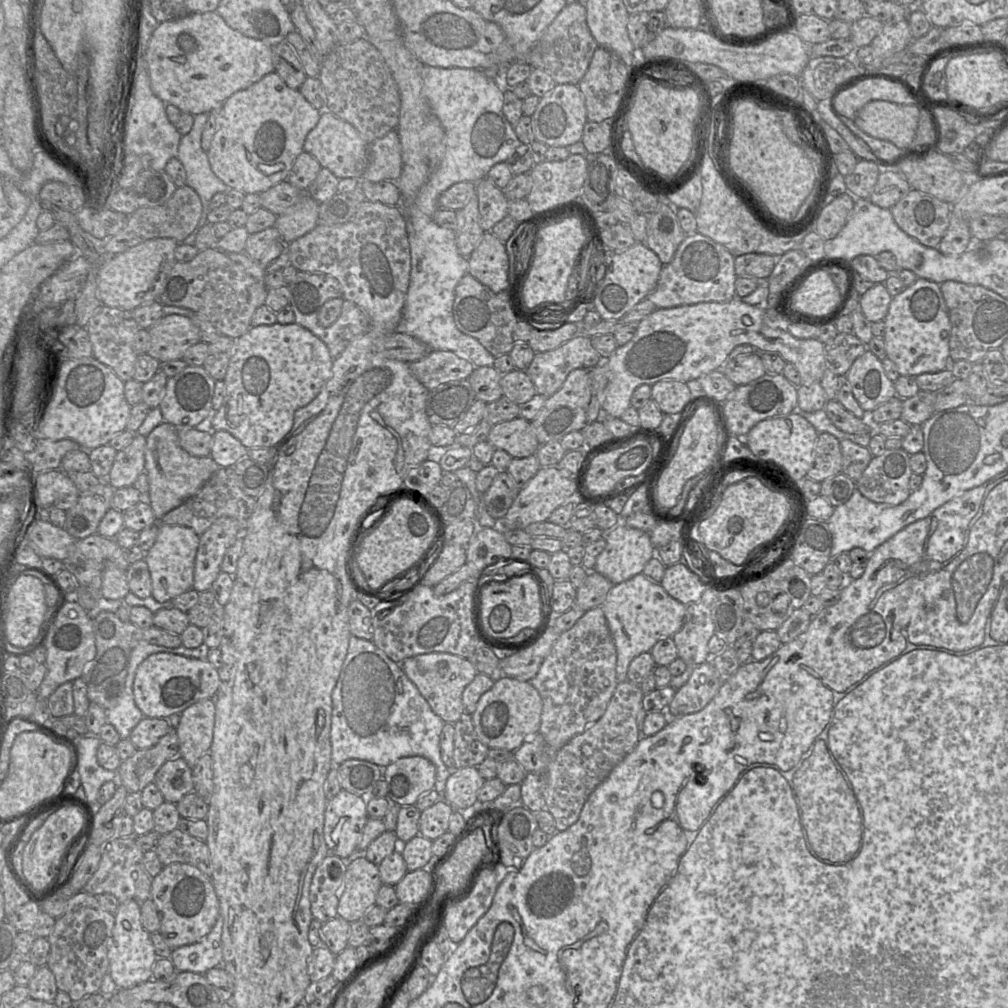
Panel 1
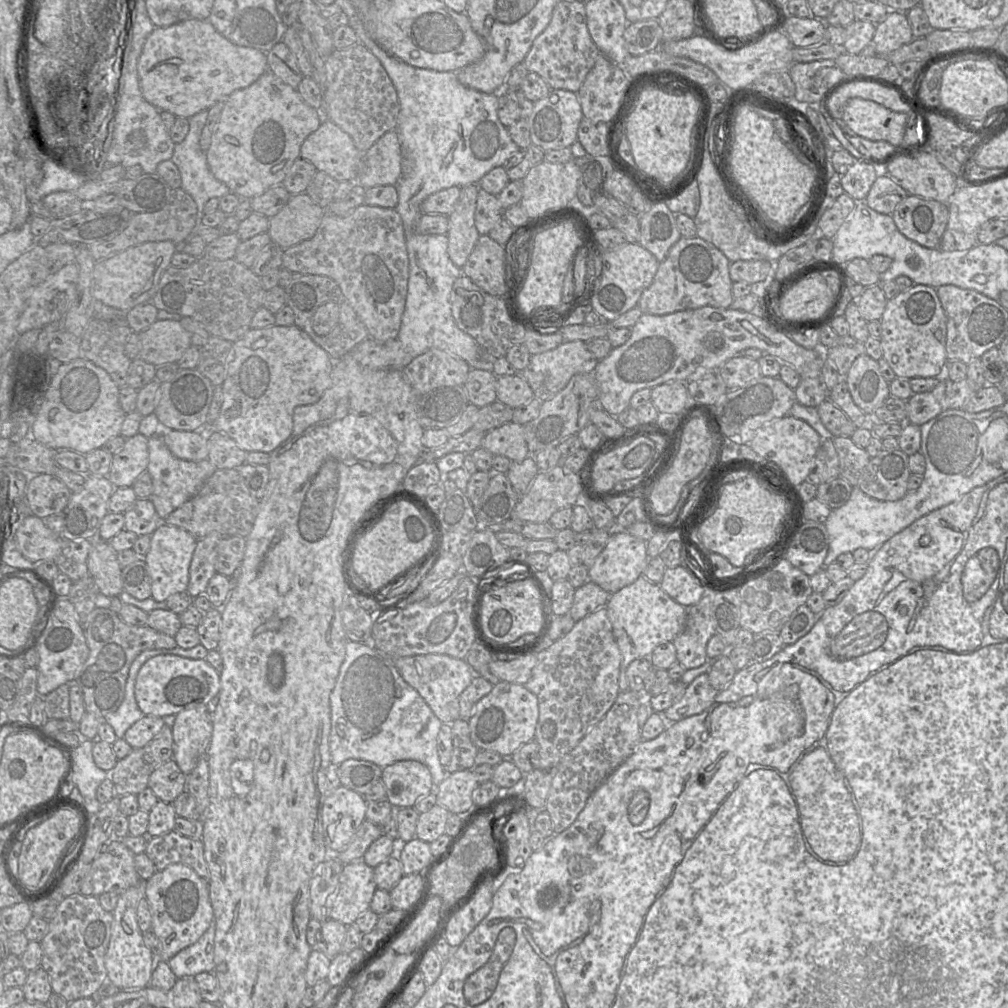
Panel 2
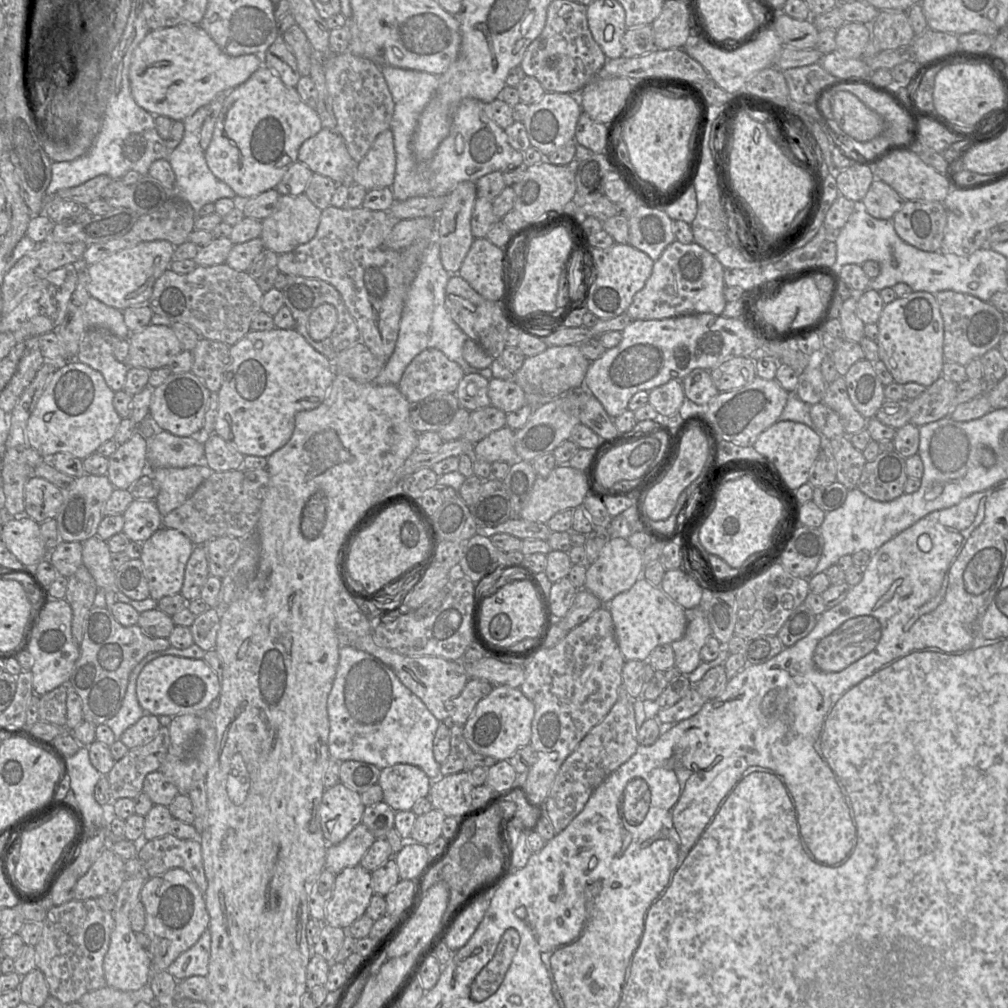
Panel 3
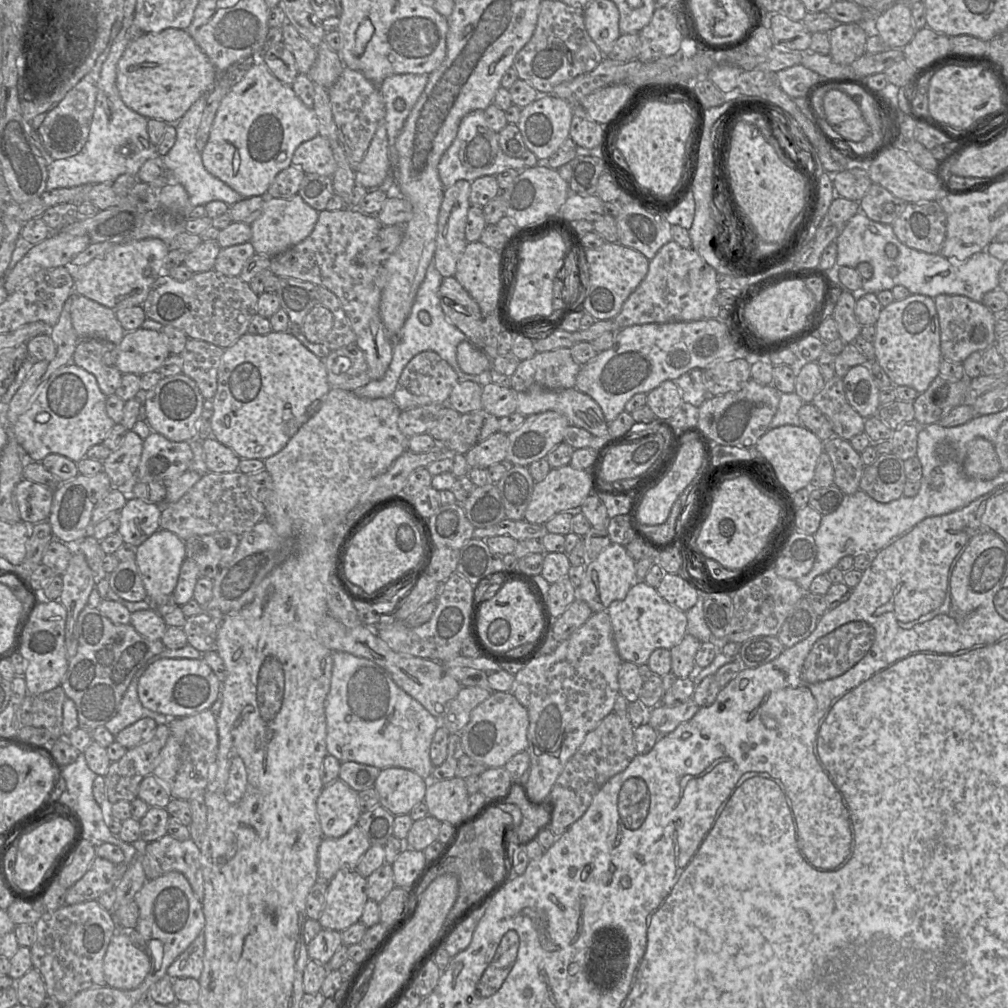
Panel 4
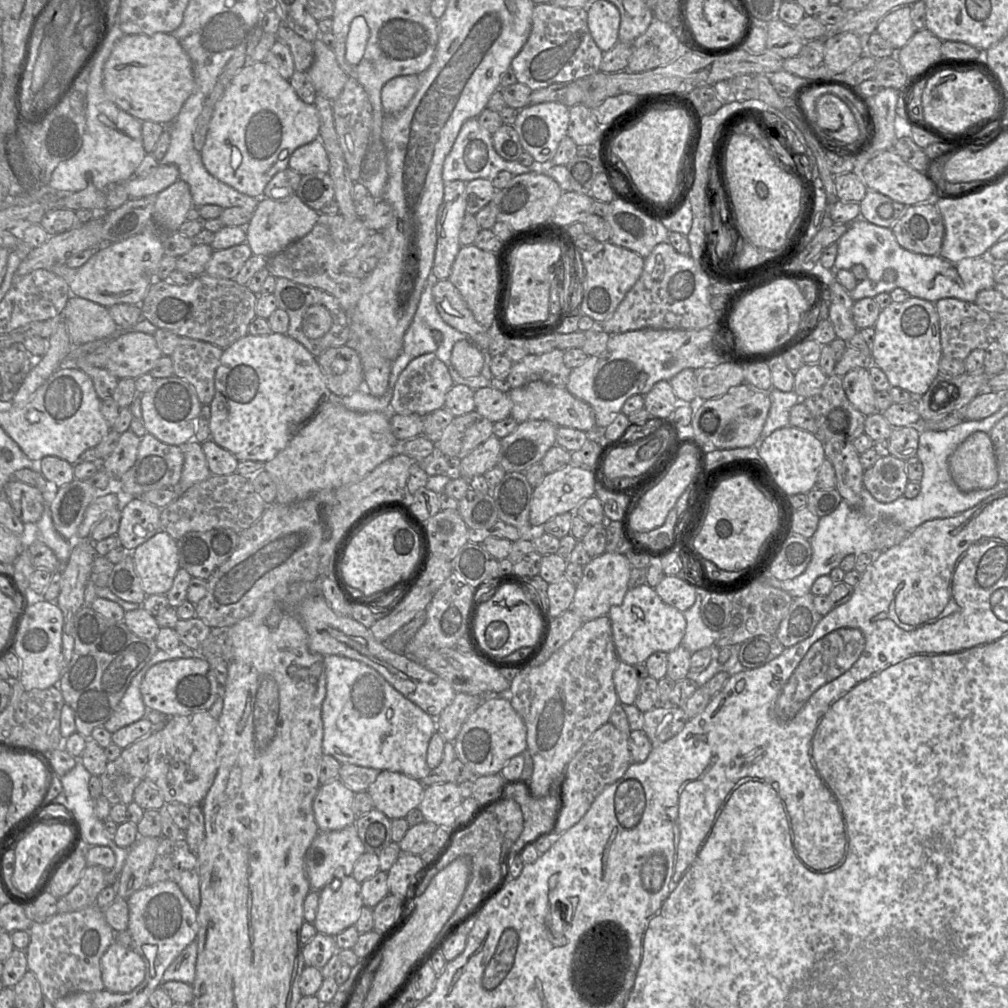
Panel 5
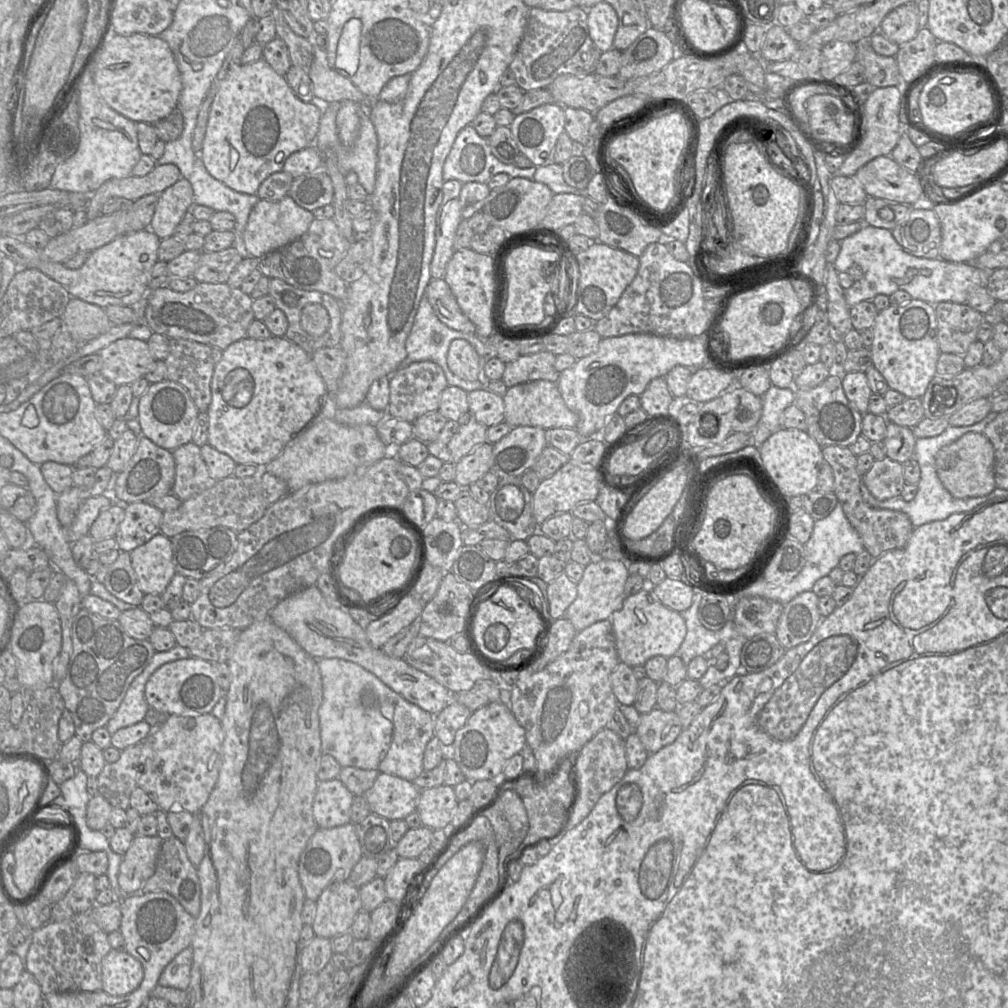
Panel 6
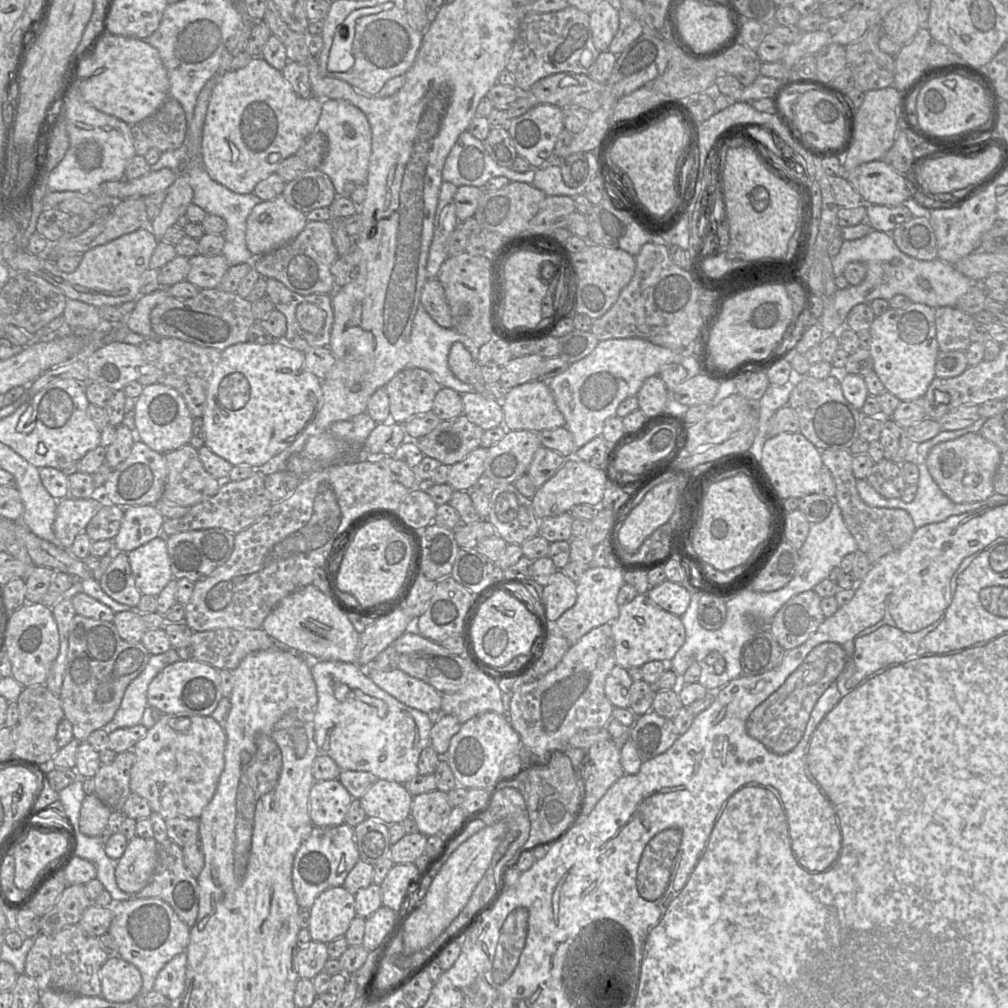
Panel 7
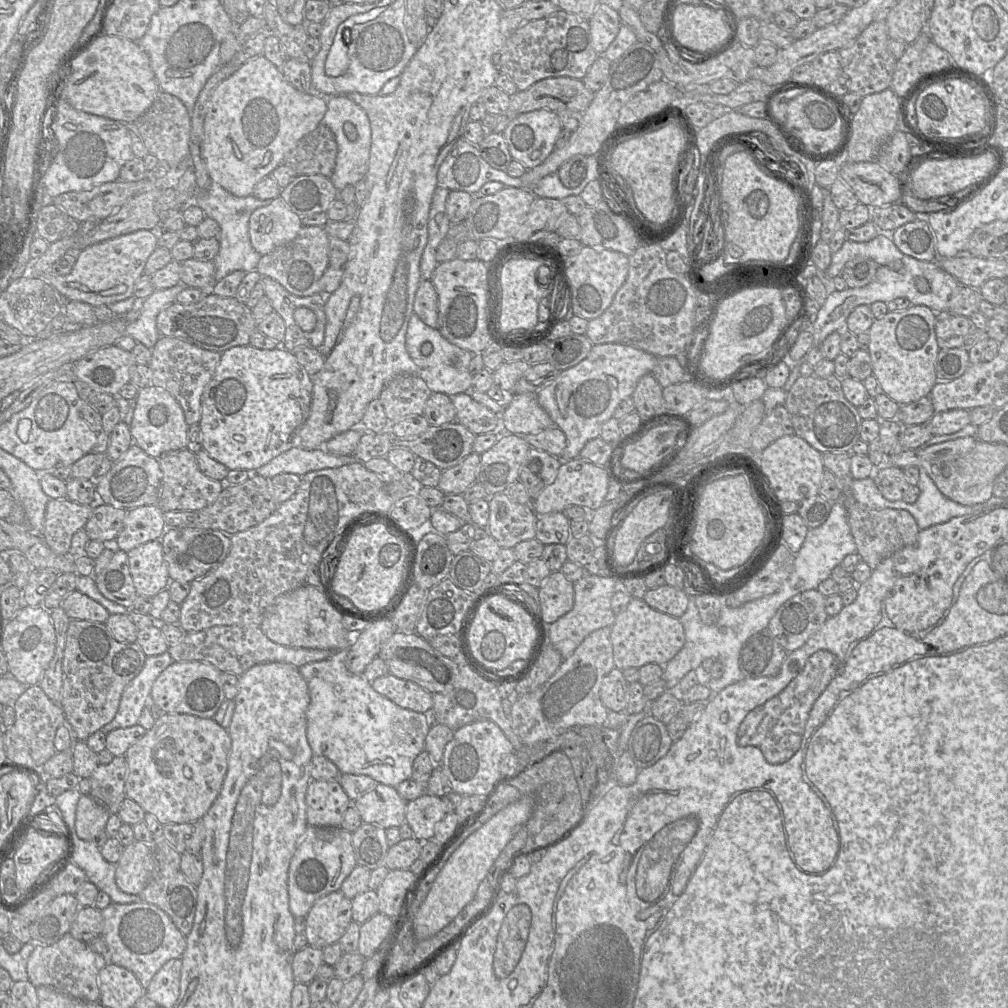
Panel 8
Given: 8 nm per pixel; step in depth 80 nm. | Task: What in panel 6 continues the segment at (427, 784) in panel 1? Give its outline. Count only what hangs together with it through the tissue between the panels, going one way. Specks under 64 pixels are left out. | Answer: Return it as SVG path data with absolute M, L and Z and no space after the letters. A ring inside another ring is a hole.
M379 773L372 787L363 795L371 813L392 821L405 820L416 810L421 791L411 781Z

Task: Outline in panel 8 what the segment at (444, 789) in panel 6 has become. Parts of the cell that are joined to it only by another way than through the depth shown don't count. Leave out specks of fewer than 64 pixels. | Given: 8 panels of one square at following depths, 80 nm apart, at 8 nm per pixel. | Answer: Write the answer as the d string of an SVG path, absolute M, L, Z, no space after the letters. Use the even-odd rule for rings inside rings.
M425 793L408 801L406 822L421 841L434 839L436 825L446 816L446 808L441 797Z

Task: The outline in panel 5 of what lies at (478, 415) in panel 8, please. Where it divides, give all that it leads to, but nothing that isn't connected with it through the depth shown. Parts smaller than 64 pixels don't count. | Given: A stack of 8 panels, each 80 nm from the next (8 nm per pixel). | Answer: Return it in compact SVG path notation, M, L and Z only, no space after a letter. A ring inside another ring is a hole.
M492 386L477 389L474 402L475 410L493 423L511 416L512 401L509 392L502 392Z

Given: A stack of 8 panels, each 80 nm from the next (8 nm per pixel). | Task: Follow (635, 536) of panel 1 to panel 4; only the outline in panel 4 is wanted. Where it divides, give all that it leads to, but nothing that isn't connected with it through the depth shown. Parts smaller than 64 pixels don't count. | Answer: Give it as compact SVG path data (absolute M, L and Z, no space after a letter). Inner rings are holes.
M611 543L585 566L577 598L585 601L593 612L606 611L613 601L624 599L636 582L635 563L625 546Z

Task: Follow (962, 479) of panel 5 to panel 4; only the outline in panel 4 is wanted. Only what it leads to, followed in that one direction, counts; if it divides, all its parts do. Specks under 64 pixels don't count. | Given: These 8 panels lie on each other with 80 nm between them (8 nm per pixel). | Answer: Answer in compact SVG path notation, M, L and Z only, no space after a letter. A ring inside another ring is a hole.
M982 437L970 441L963 463L963 471L967 477L972 479L995 478L1002 470L993 443Z

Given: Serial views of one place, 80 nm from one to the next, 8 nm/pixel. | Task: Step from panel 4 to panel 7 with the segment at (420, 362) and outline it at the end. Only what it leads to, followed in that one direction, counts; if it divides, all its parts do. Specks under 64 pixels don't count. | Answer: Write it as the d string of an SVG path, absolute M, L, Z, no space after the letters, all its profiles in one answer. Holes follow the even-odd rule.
M416 367L402 370L385 387L389 397L389 420L399 424L431 411L434 398L442 388L429 371Z

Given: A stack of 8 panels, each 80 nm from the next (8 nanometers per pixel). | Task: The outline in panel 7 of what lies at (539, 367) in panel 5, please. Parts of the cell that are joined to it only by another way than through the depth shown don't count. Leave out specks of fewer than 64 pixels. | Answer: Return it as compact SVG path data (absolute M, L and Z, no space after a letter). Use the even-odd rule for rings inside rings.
M537 354L512 358L501 367L499 383L507 390L539 379L539 367L544 358Z

